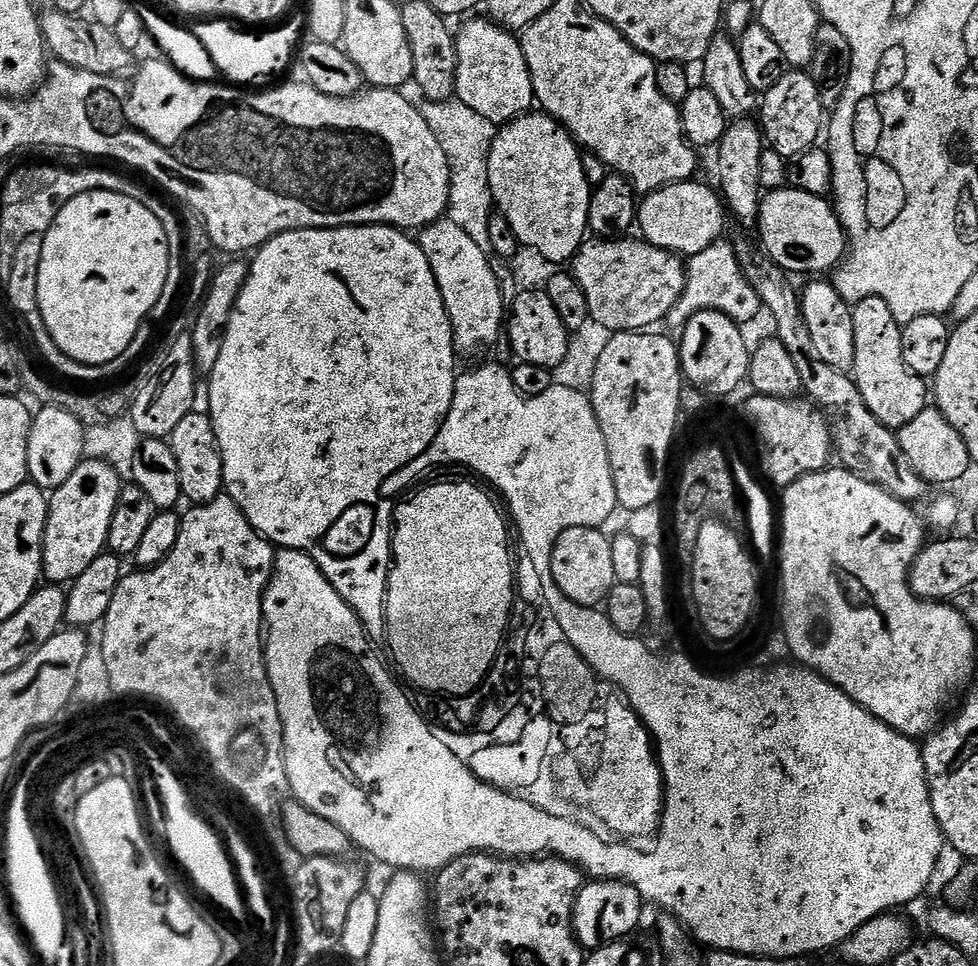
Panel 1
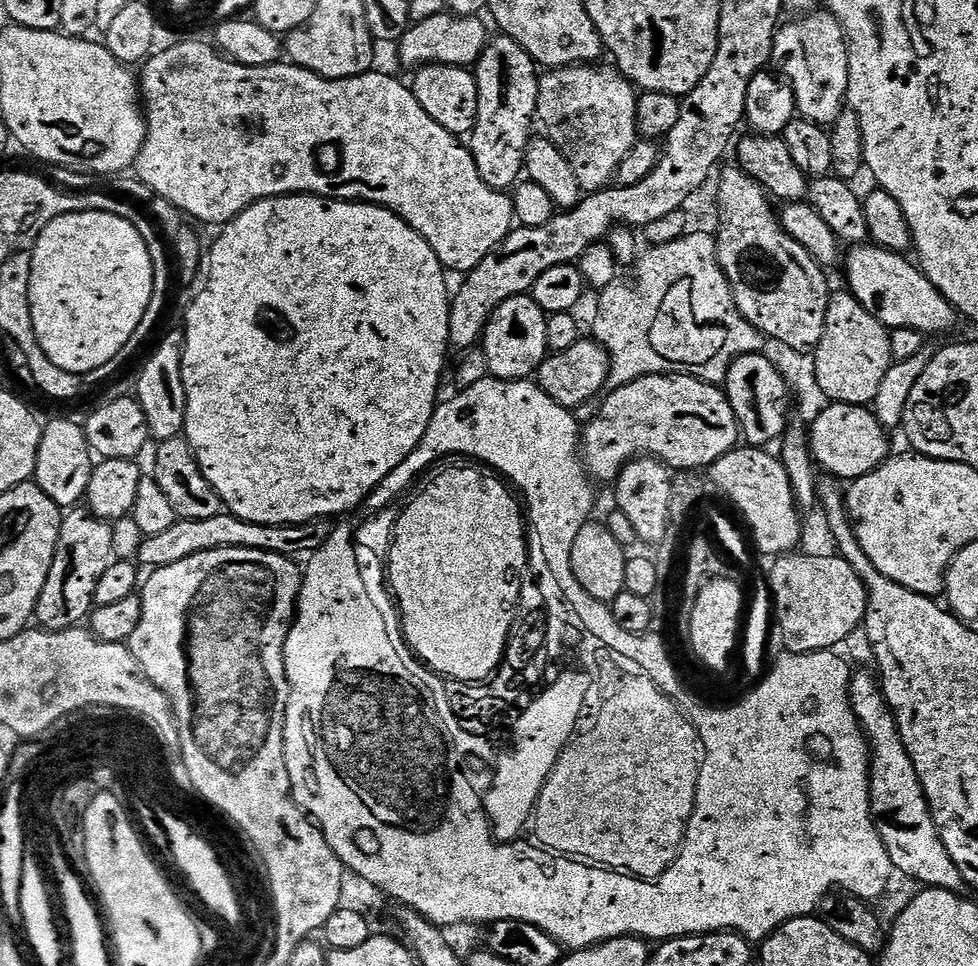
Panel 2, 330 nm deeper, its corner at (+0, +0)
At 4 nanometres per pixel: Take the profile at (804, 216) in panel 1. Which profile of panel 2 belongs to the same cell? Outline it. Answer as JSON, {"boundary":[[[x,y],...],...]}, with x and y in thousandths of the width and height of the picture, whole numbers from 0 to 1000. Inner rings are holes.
{"boundary":[[[892,251],[868,256],[865,261],[866,297],[875,312],[909,342],[934,340],[946,346],[969,343],[980,332],[978,320],[928,267],[927,264],[911,261]]]}

